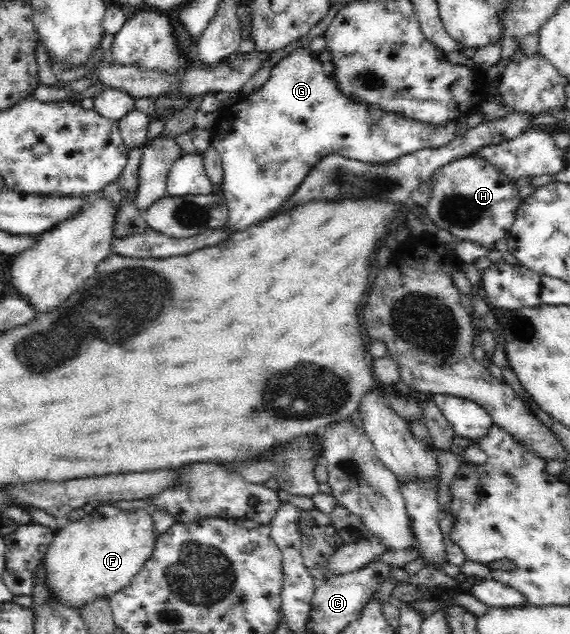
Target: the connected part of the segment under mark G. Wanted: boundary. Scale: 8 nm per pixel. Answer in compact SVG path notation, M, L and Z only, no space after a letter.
M309 47L292 50L280 59L271 67L261 89L251 95L251 103L237 101L227 105L220 111L219 121L219 126L212 134L212 146L221 156L224 173L218 193L228 207L227 225L231 225L231 229L237 232L260 224L275 214L295 193L308 171L325 155L337 152L358 162L383 164L420 149L447 145L462 133L457 120L439 125L421 123L402 114L387 113L377 106L349 99L337 87L333 76L325 74L322 64Z

